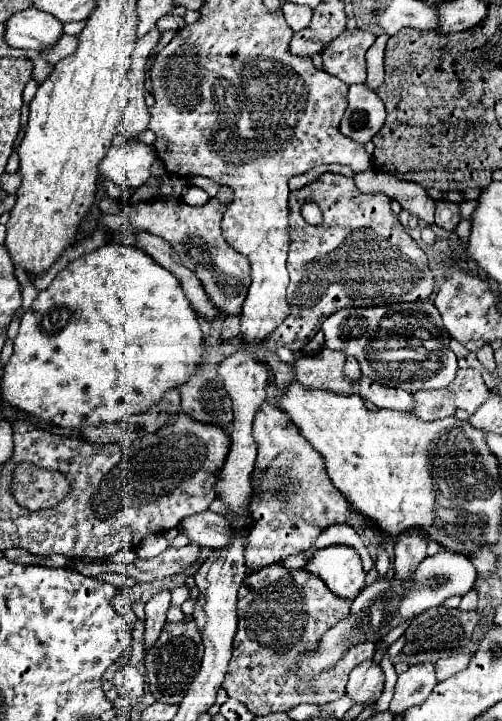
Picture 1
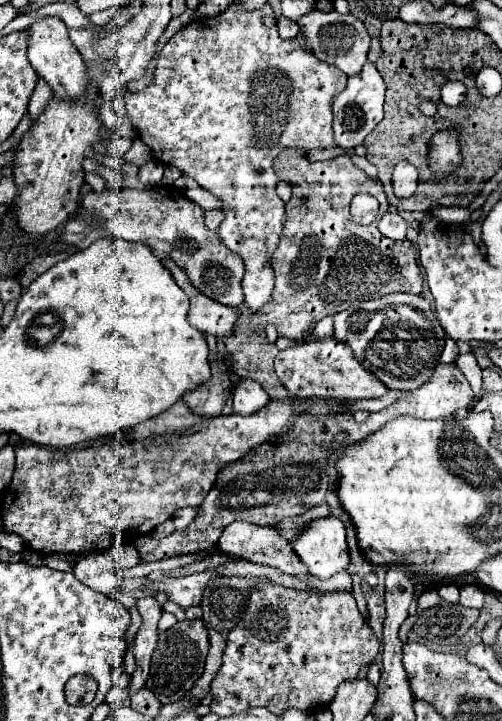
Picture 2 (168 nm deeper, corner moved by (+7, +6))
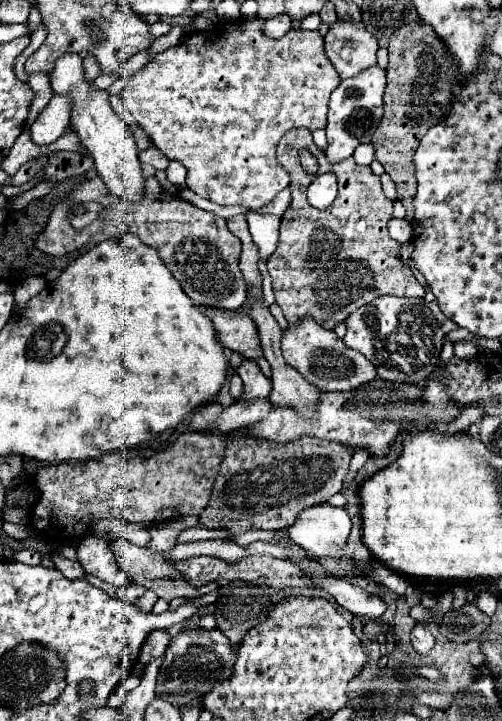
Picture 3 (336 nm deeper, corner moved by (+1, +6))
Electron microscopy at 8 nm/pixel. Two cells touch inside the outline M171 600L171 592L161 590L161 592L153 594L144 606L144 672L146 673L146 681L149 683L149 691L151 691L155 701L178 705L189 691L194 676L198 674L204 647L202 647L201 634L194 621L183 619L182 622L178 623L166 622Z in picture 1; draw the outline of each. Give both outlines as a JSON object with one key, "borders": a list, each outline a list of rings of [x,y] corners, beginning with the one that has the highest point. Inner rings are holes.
{"borders":[[[[161,590],[151,596],[150,600],[145,604],[145,651],[151,648],[158,636],[161,635],[162,628],[166,623],[166,615],[171,605],[171,592],[169,590]]],[[[183,619],[178,623],[165,623],[161,635],[144,654],[145,677],[155,701],[177,705],[183,701],[194,676],[198,674],[202,653],[204,647],[202,647],[201,634],[194,621]]]]}

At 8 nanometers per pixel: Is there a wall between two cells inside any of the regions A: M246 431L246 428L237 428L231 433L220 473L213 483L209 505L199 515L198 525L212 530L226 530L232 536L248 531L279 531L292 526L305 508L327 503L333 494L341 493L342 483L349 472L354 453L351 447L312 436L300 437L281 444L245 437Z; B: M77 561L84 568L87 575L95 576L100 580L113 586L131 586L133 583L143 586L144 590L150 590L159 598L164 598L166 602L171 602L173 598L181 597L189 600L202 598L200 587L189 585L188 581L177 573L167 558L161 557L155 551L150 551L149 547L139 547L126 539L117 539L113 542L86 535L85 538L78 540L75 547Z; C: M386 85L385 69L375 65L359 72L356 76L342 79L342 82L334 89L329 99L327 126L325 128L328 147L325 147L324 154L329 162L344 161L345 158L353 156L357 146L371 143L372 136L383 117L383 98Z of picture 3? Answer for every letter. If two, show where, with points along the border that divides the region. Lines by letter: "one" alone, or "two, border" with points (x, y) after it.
A: one
B: two, border (111, 542), (109, 544), (110, 551), (117, 566), (133, 582)
C: one

